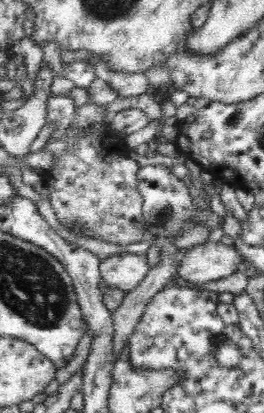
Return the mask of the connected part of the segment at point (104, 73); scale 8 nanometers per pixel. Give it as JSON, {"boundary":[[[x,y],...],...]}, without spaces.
{"boundary":[[[91,57],[88,63],[95,68],[95,76],[98,79],[107,81],[110,87],[117,91],[118,98],[141,96],[152,89],[147,81],[147,77],[143,73],[115,73],[95,57]]]}

